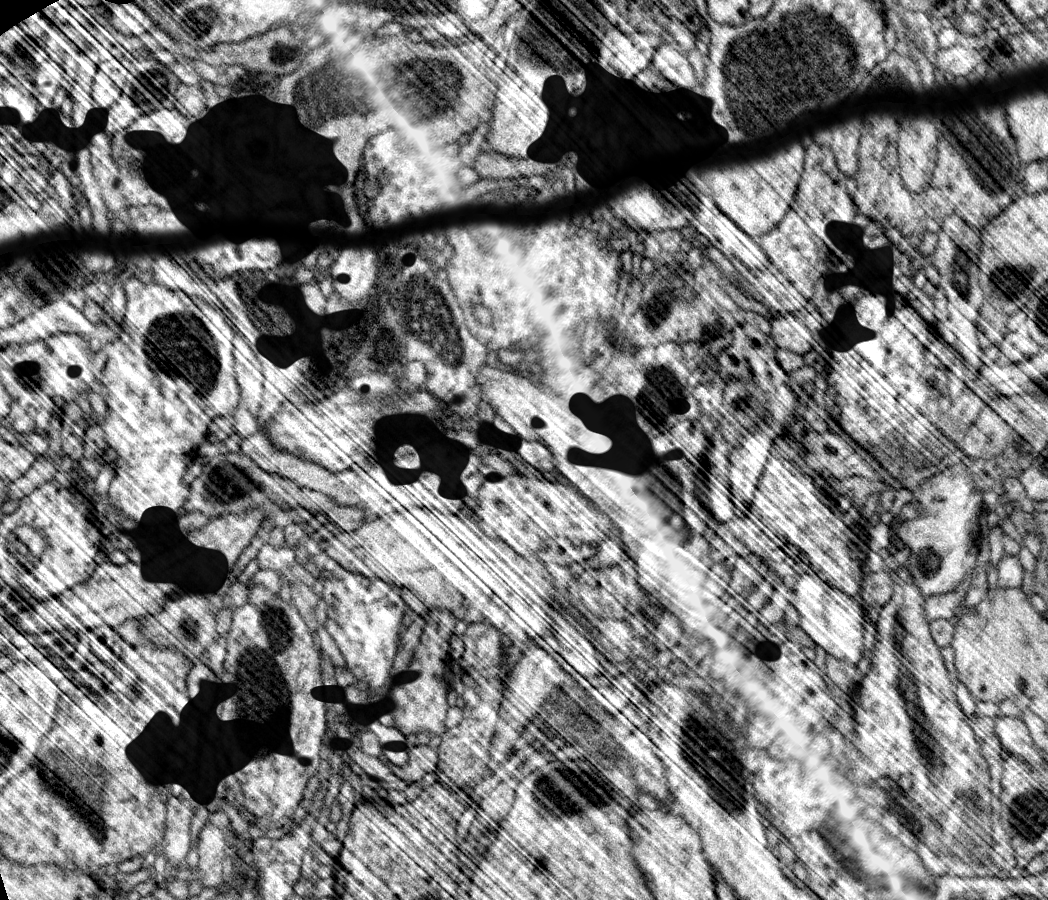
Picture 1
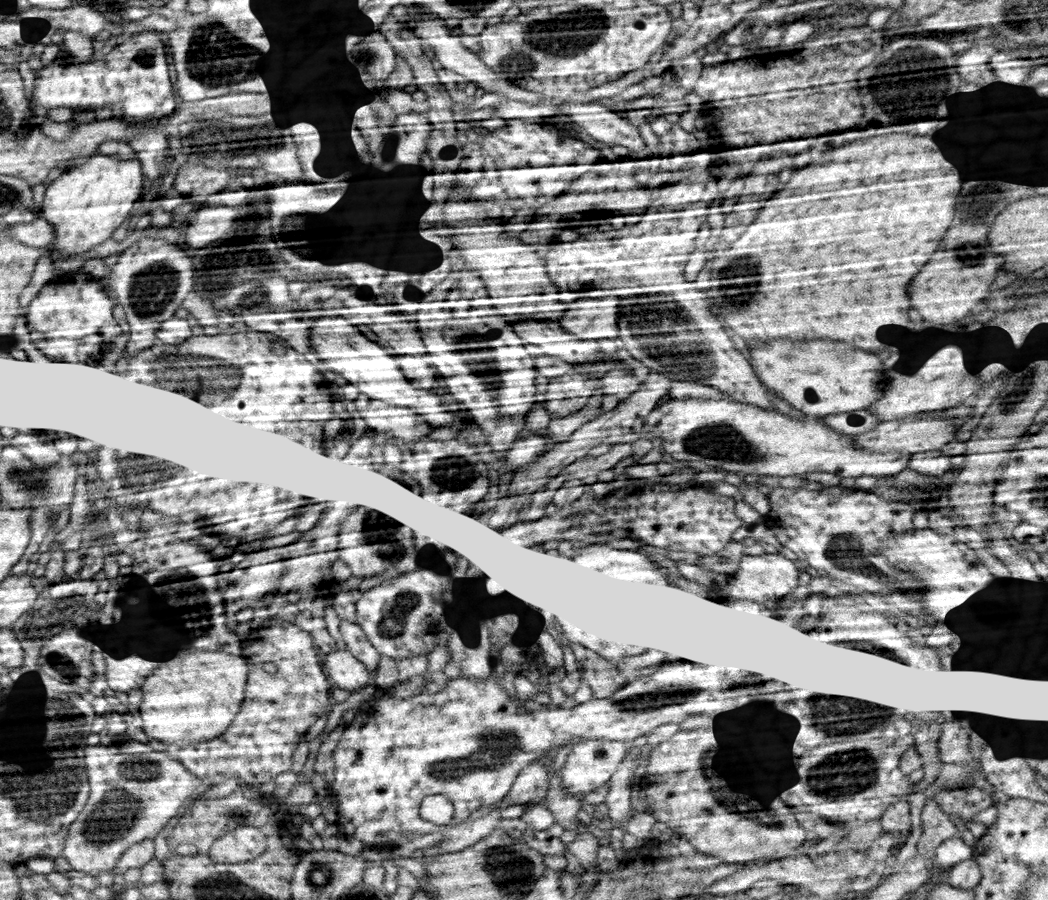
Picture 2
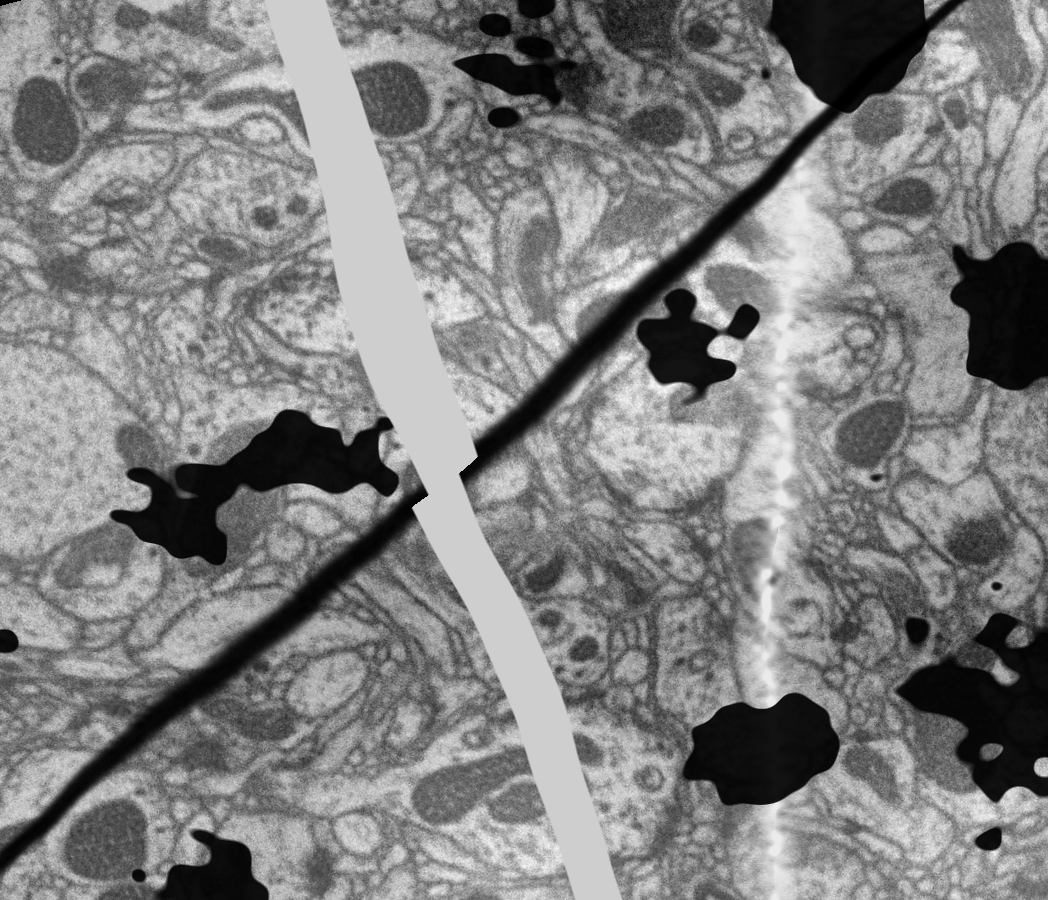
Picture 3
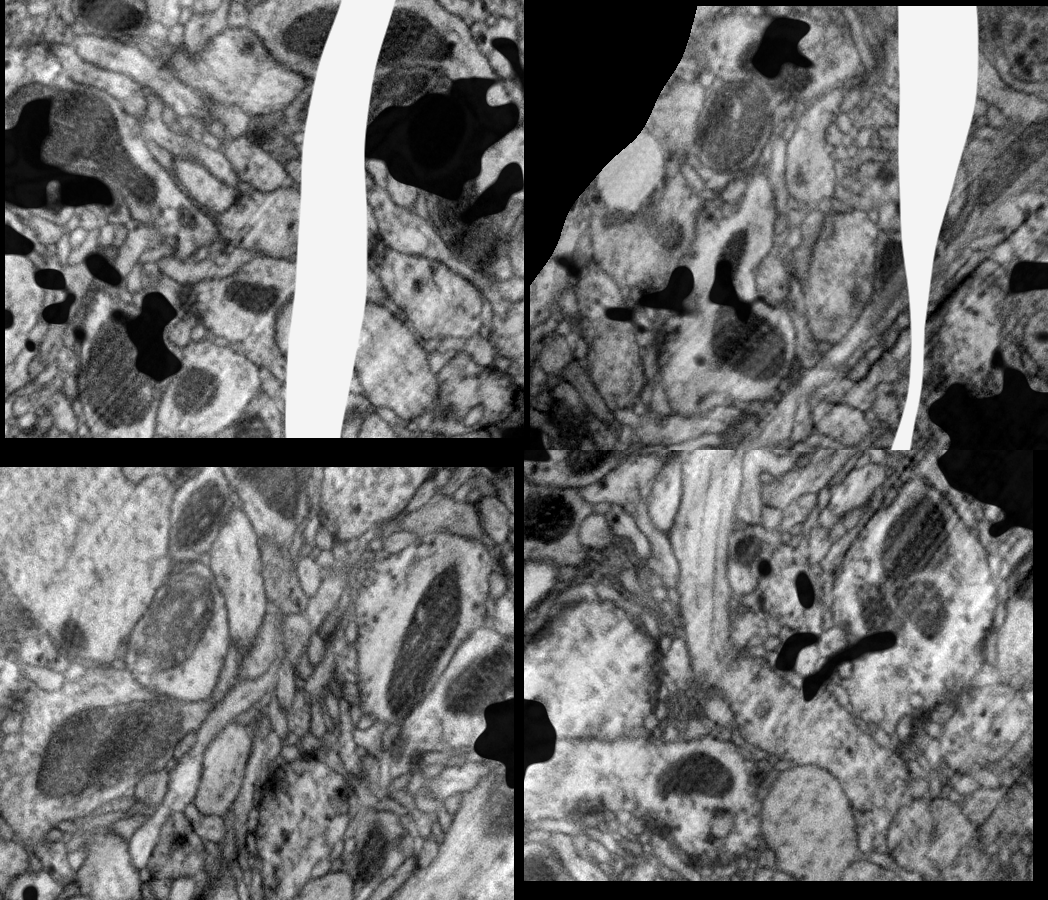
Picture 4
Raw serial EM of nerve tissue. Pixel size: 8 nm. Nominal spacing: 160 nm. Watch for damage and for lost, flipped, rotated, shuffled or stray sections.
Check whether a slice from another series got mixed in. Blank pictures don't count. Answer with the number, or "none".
none

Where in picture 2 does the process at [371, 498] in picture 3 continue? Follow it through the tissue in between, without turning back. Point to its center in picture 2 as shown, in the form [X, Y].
[589, 319]

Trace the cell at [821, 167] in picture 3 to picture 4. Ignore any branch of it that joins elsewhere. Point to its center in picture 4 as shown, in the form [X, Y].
[246, 308]

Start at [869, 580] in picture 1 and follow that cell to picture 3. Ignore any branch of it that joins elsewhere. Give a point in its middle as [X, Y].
[340, 719]

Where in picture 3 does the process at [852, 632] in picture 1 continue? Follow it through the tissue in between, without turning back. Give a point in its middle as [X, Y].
[330, 681]

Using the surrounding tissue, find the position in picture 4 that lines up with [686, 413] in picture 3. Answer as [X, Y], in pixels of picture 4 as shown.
[555, 704]

